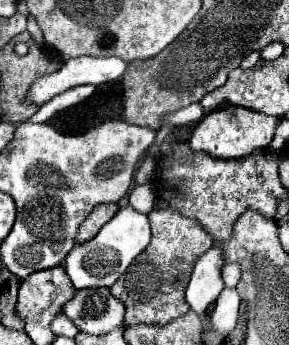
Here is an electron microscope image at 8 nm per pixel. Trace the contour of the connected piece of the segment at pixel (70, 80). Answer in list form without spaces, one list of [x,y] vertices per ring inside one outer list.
[[[79,56],[79,58],[71,58],[63,64],[61,70],[47,74],[39,80],[33,82],[27,100],[33,104],[45,104],[49,102],[53,96],[81,86],[81,84],[93,84],[93,86],[101,86],[105,82],[113,82],[119,80],[125,70],[127,70],[129,62],[109,56],[109,58],[91,58],[91,56]]]

